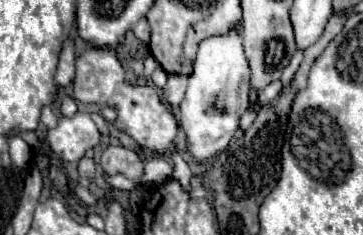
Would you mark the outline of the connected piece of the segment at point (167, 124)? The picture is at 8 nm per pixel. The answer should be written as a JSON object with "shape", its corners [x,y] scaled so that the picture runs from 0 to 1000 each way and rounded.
{"shape":[[[240,204],[207,264],[212,315],[207,315],[207,400],[201,417],[251,443],[251,434],[284,434],[311,443],[322,460],[322,511],[317,536],[339,562],[350,562],[366,596],[377,596],[394,630],[416,630],[427,647],[471,647],[471,596],[488,570],[488,519],[444,417],[433,409],[421,366],[355,366],[344,349],[344,306],[317,238],[311,213],[267,213]]]}

